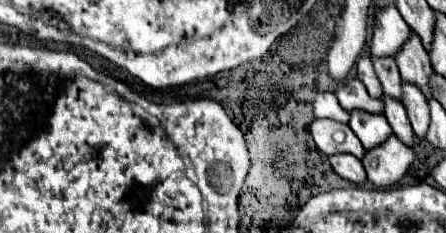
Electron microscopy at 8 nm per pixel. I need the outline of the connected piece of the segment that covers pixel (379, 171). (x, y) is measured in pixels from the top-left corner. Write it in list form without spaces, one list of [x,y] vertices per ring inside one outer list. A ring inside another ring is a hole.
[[[389,135],[385,143],[365,153],[363,167],[367,171],[367,179],[373,185],[387,187],[397,183],[407,173],[413,159],[413,149],[407,147],[397,135]]]

